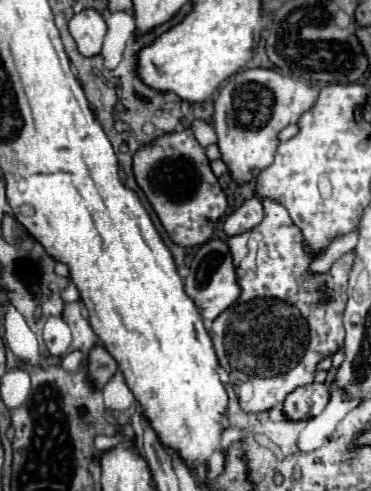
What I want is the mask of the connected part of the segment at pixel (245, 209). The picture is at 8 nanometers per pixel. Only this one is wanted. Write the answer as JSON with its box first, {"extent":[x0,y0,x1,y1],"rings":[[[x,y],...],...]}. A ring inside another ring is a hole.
{"extent":[224,198,264,236],"rings":[[[250,198],[250,200],[244,200],[240,208],[236,208],[224,222],[224,232],[228,236],[234,236],[234,234],[242,234],[246,230],[252,230],[254,226],[258,226],[264,218],[264,208],[262,208],[262,202],[260,198]]]}

